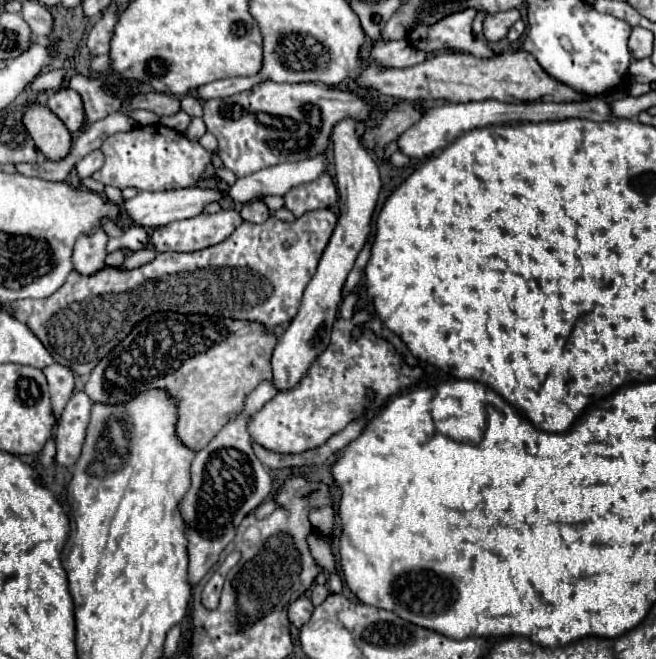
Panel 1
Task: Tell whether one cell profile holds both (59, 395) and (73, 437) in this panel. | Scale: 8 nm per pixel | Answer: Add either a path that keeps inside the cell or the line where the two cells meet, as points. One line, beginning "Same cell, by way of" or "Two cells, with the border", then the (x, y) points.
Two cells, with the border (55, 428), (59, 425), (62, 413), (74, 392)

